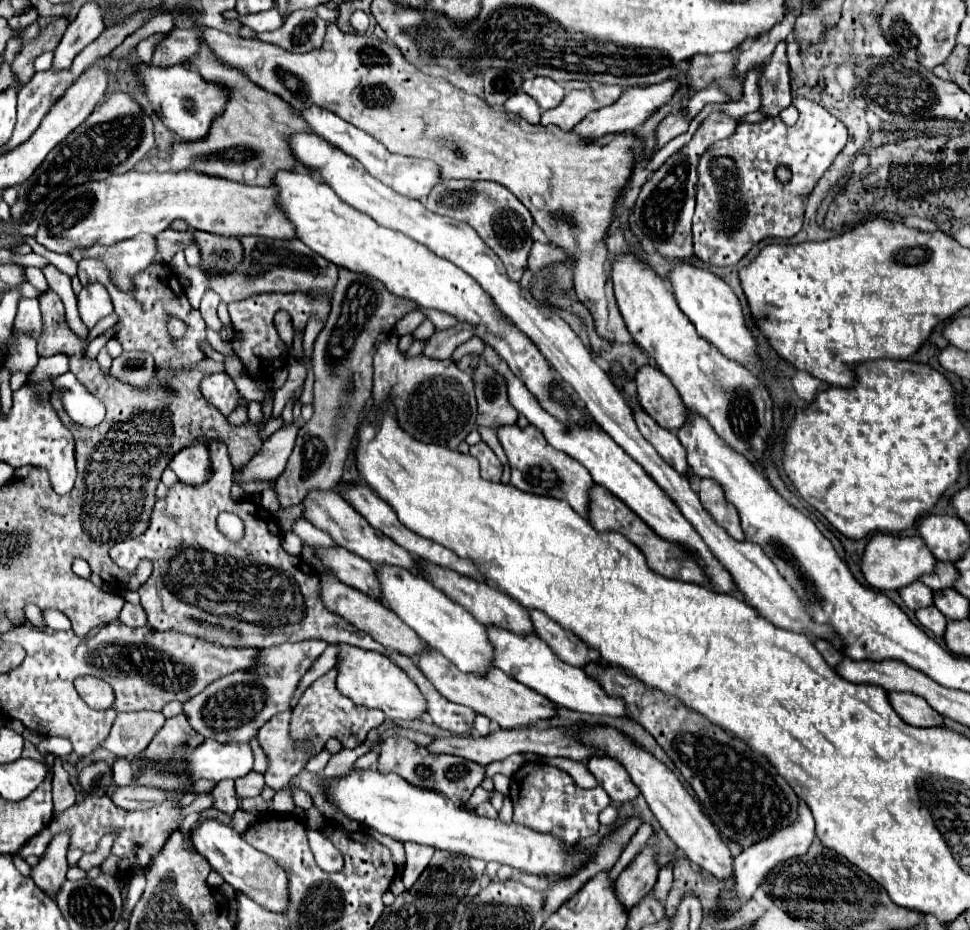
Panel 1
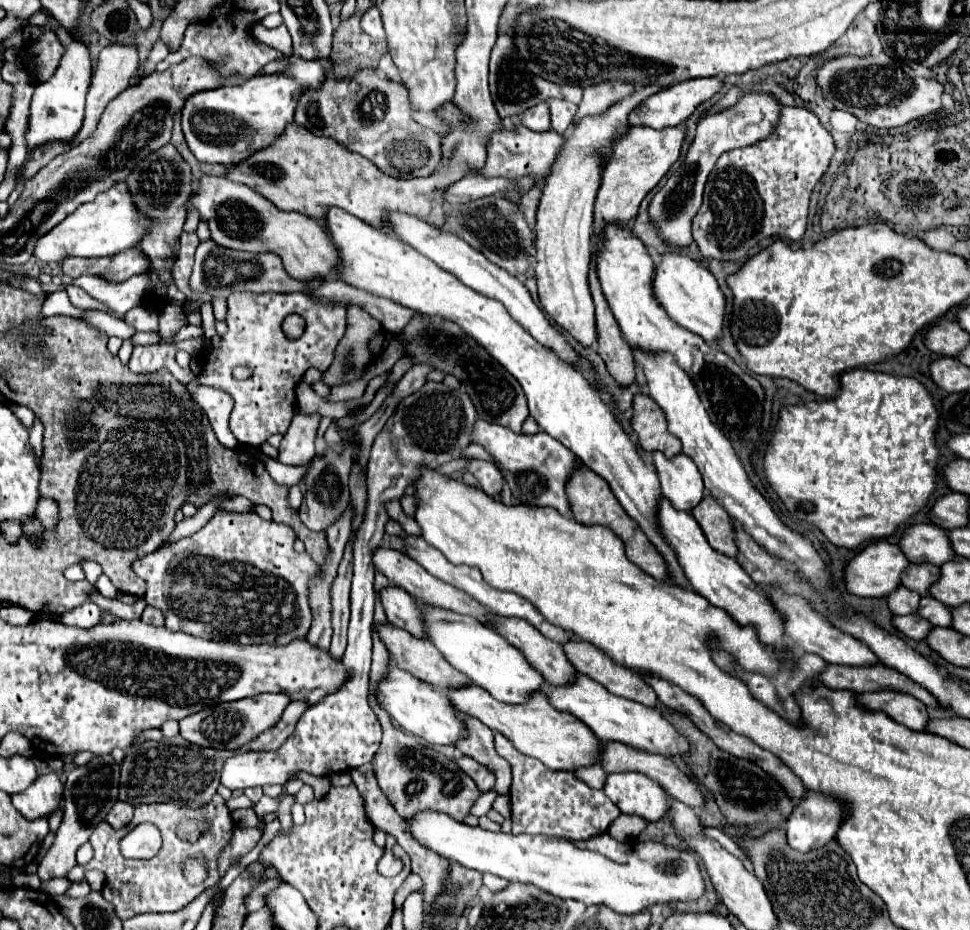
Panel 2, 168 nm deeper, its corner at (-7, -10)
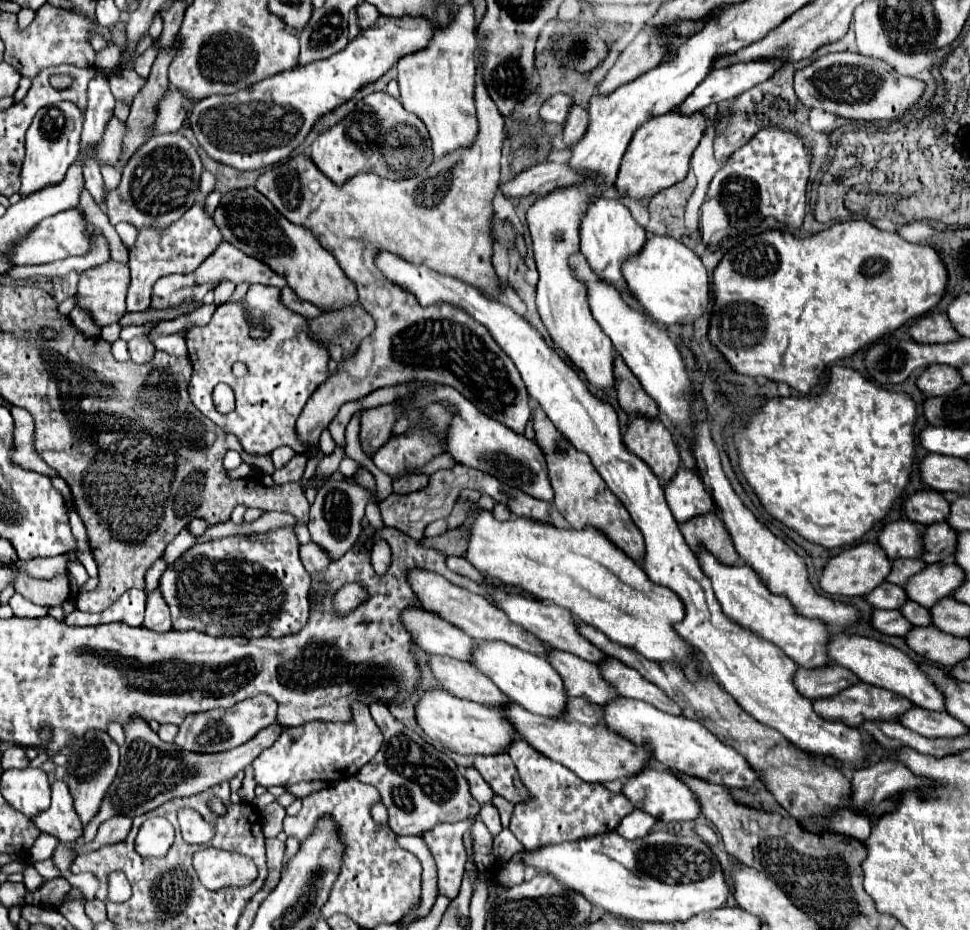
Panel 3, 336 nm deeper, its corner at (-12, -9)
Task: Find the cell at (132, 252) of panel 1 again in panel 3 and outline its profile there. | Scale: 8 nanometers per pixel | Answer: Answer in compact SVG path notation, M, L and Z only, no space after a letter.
M108 260L80 274L78 304L88 308L100 324L118 322L126 314L126 290L130 282L128 264Z

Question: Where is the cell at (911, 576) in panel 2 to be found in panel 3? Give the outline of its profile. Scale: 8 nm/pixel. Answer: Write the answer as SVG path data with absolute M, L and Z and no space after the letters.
M896 558L892 562L892 572L888 574L888 582L904 586L908 582L908 578L912 578L914 574L918 574L920 570L924 570L928 564L922 558Z

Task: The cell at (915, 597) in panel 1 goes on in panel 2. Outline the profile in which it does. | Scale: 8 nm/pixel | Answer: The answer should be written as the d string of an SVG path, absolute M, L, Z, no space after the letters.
M903 585L899 589L895 589L895 591L891 591L885 597L885 601L889 605L889 611L893 615L911 615L911 613L915 613L915 607L919 605L919 599L921 599L919 593L909 591Z

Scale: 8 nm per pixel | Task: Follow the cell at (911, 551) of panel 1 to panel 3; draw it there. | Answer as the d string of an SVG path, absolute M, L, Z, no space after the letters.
M862 542L858 546L852 546L848 550L840 552L826 564L826 568L820 576L820 586L826 594L864 596L864 594L870 594L870 590L874 590L876 586L880 586L886 580L890 566L892 566L892 560L888 558L888 554L884 554L882 546L878 546L874 542Z

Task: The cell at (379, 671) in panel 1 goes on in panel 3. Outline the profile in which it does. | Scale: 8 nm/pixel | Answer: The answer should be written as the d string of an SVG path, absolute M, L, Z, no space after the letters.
M426 690L416 702L414 710L416 724L424 730L424 734L456 754L498 754L506 750L518 736L510 722L504 722L504 716L500 716L498 708L456 698L446 690Z

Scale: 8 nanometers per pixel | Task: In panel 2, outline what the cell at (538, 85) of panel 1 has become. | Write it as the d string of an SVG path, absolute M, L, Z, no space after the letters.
M549 99L549 109L551 109L553 131L563 135L573 123L573 117L577 113L577 105L573 105L569 101L563 101L563 99Z

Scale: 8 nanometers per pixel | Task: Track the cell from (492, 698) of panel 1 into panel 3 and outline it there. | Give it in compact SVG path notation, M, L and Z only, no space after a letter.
M570 698L560 718L536 716L514 702L502 706L500 712L534 750L540 750L540 754L544 754L546 758L570 768L586 782L608 782L628 778L630 774L640 772L644 764L650 760L646 748L636 746L626 738L606 730L602 708L586 698Z

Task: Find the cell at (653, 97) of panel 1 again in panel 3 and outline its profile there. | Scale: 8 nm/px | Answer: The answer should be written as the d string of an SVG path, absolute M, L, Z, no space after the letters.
M780 60L772 62L746 62L746 64L732 64L730 68L718 68L708 74L700 86L676 108L680 114L694 114L710 104L720 104L724 100L734 100L744 90L764 82L770 78L772 72L780 68Z

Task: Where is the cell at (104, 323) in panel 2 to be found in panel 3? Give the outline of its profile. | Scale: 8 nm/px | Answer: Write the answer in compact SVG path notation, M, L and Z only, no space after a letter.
M202 304L202 308L190 312L190 314L182 316L182 318L176 318L176 320L172 320L172 322L168 322L168 324L162 324L162 322L156 324L156 326L152 328L152 332L148 334L148 338L154 340L154 338L158 338L158 336L174 334L174 332L178 332L178 330L186 330L192 328L192 326L206 326L210 322L214 310L216 310L216 304L210 304L210 306Z

